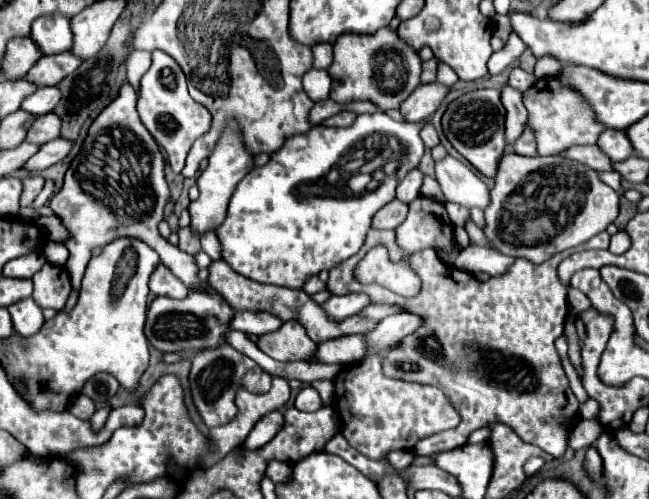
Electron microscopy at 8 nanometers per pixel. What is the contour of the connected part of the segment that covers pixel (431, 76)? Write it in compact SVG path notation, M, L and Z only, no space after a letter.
M433 57L429 61L423 63L423 73L421 73L421 83L433 83L437 79L437 65L439 65L439 59Z

